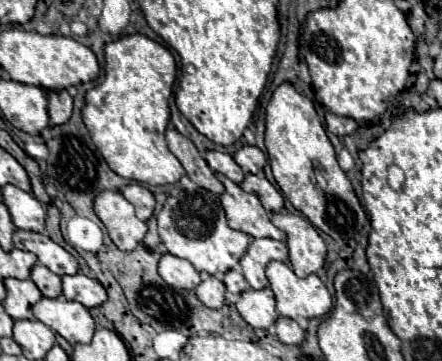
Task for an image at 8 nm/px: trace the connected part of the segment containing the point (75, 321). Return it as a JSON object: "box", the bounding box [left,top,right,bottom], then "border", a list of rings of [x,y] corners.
{"box":[33,296,95,344],"border":[[[65,296],[53,300],[41,298],[33,306],[33,316],[63,336],[69,344],[89,344],[95,332],[95,322],[89,310],[79,302],[67,300]]]}

